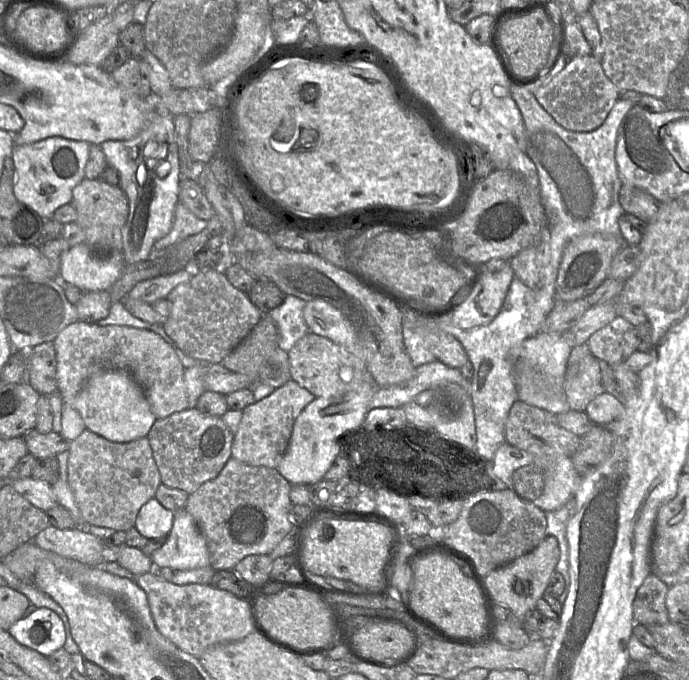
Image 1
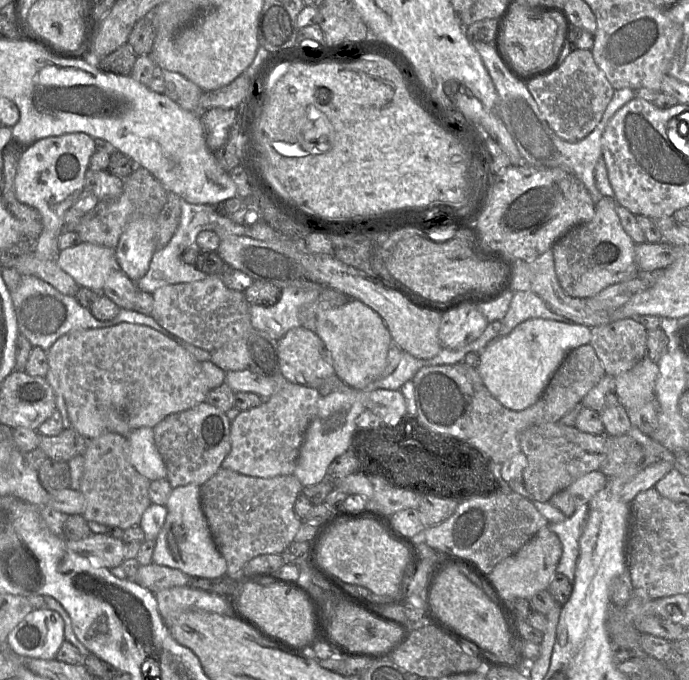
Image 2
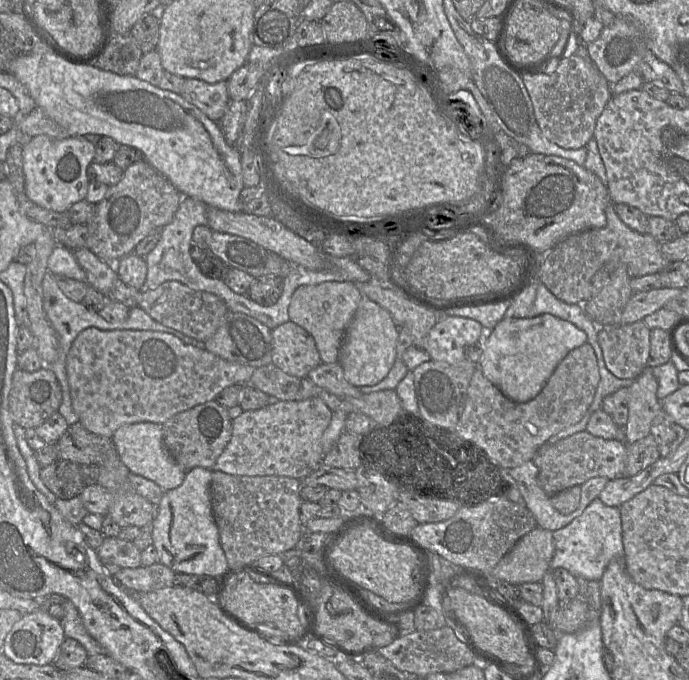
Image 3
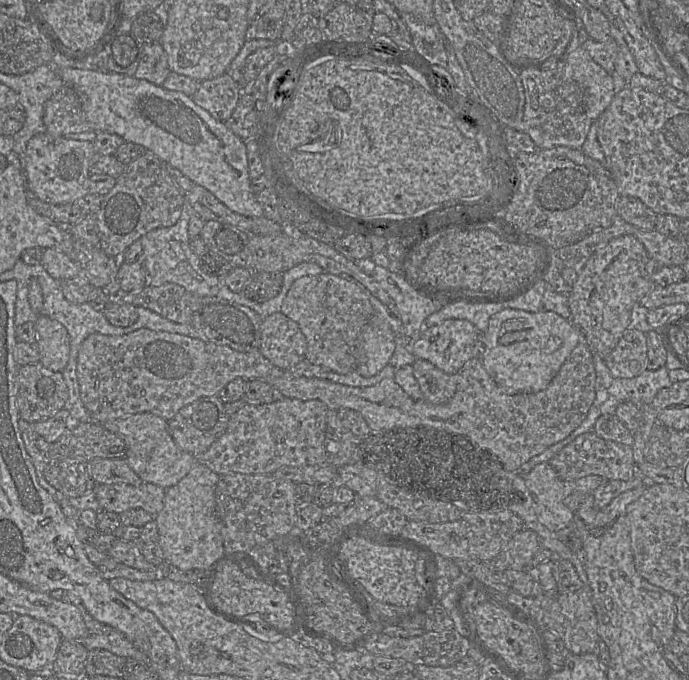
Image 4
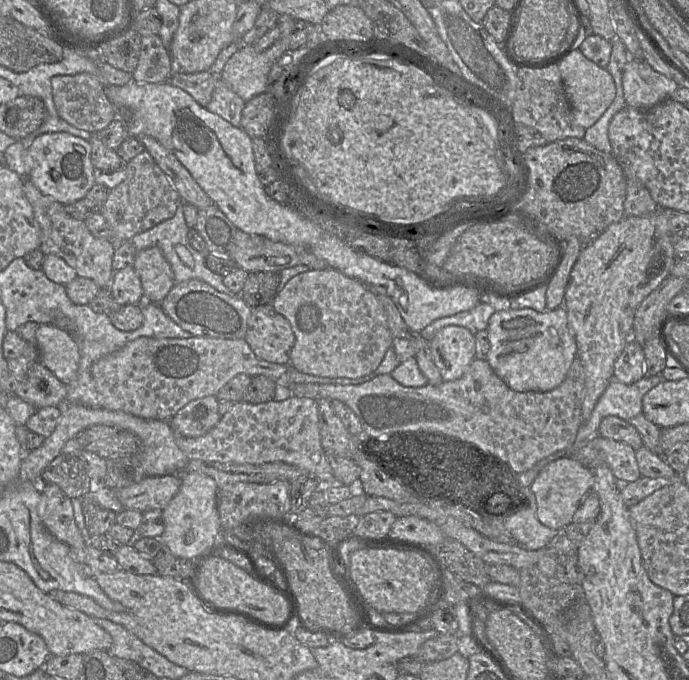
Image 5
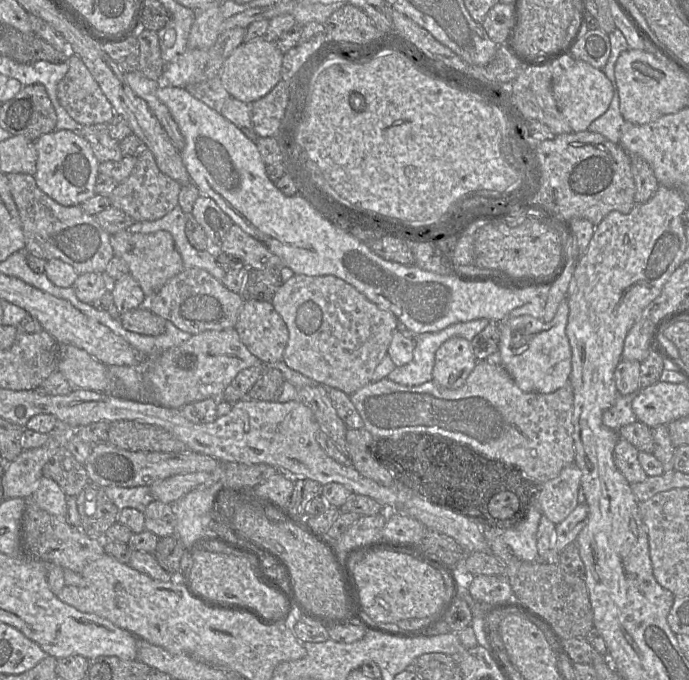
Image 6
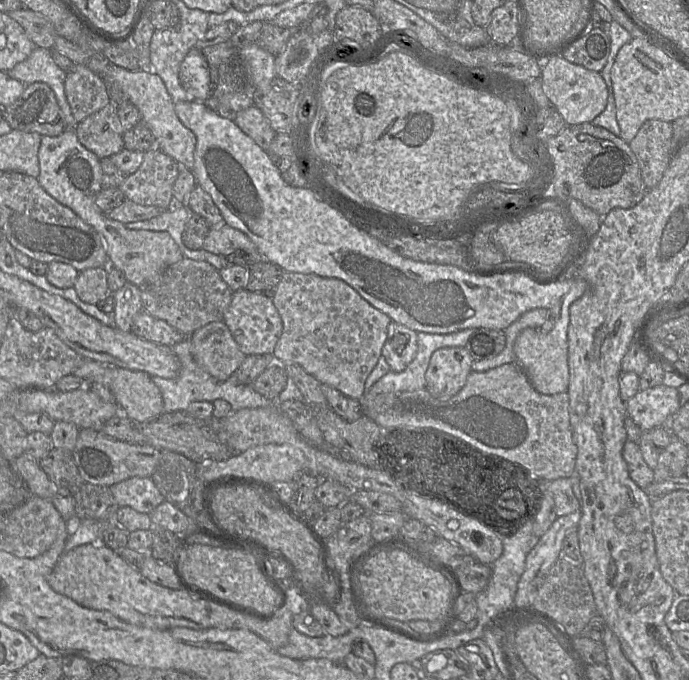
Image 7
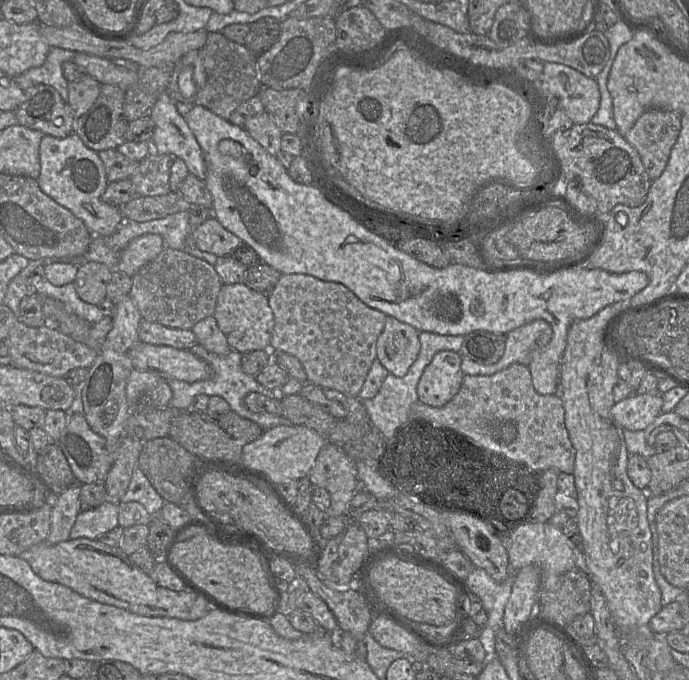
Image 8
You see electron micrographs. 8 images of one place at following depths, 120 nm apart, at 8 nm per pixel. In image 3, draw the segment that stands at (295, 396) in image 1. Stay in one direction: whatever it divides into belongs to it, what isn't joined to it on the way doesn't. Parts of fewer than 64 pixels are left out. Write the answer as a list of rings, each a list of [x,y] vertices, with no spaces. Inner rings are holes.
[[[317,397],[300,401],[278,401],[257,409],[243,411],[232,420],[231,439],[211,468],[230,475],[241,476],[285,476],[301,480],[322,464],[321,438],[330,424],[332,411]]]

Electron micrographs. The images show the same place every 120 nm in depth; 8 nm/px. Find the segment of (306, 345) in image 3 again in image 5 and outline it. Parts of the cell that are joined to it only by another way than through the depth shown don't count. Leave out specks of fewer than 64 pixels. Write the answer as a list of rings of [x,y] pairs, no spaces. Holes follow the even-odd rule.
[[[271,303],[252,307],[244,339],[258,358],[289,364],[295,334],[289,321]]]

